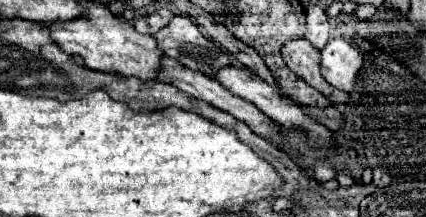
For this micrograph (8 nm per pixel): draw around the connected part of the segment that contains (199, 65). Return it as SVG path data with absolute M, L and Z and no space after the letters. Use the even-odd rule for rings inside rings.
M174 16L154 34L154 38L166 56L172 56L190 70L198 70L206 76L220 66L230 64L228 54L204 38L188 16Z

